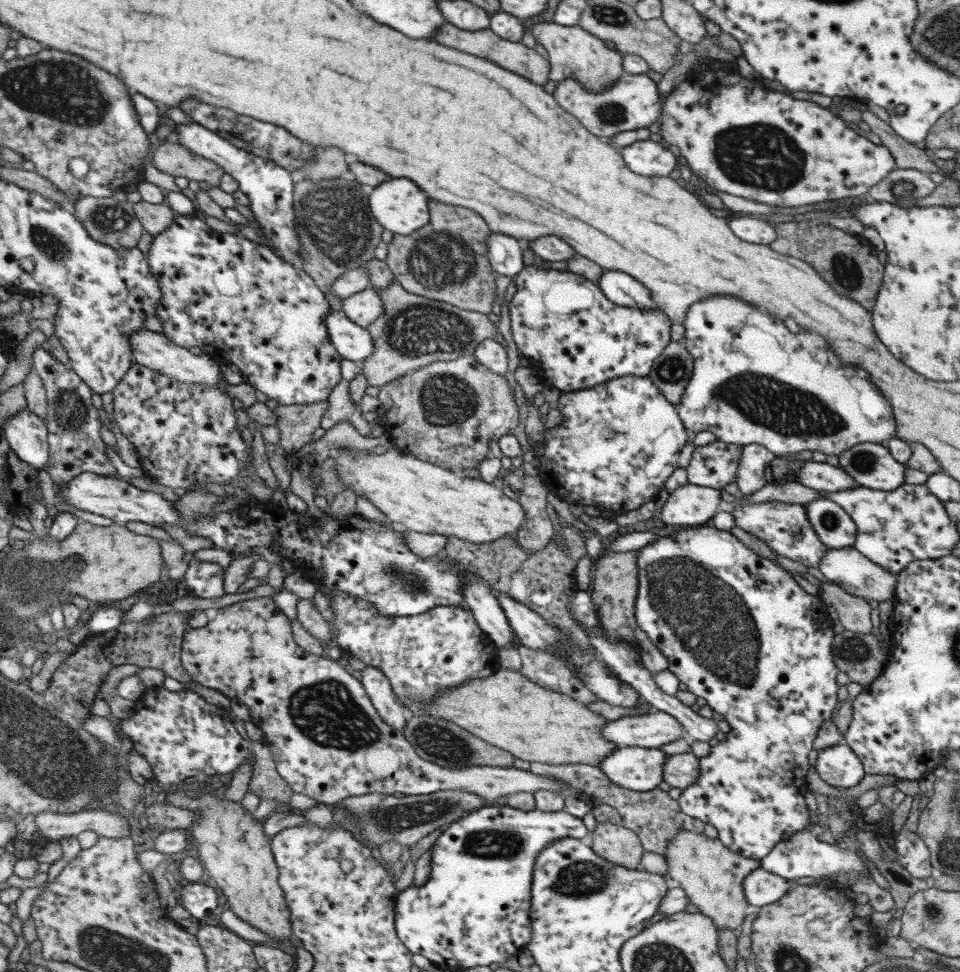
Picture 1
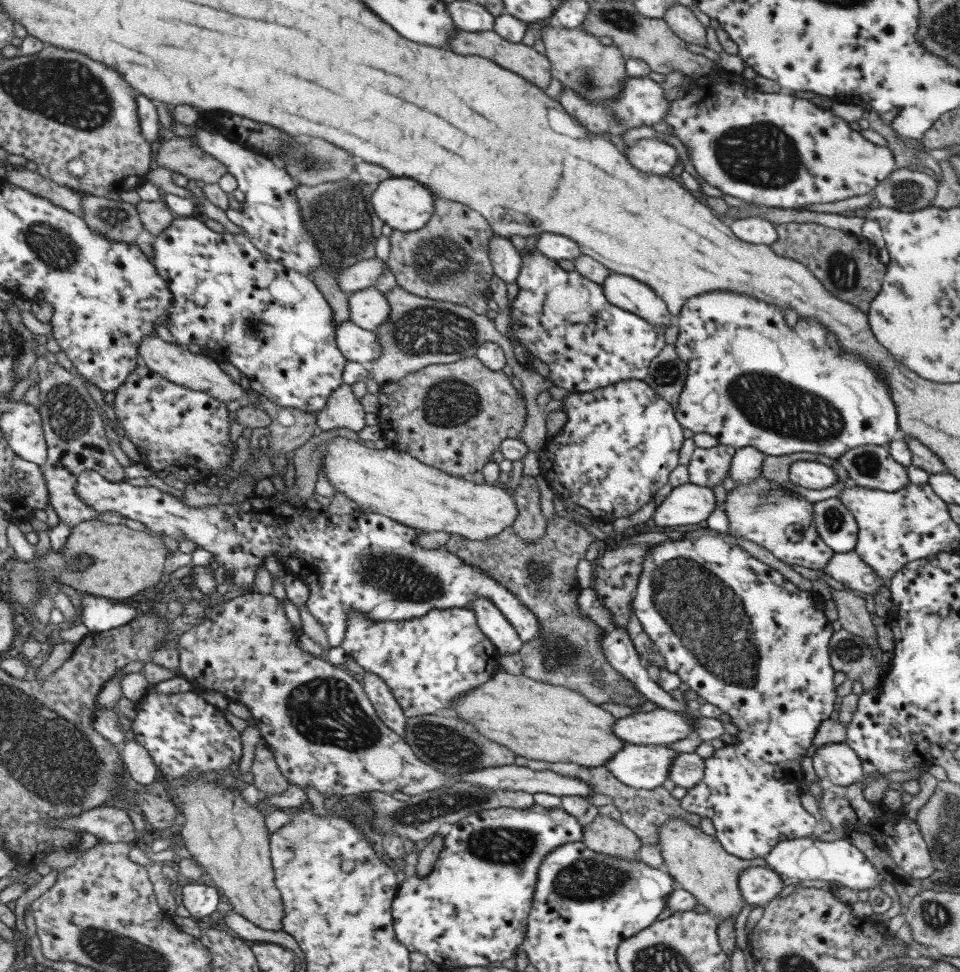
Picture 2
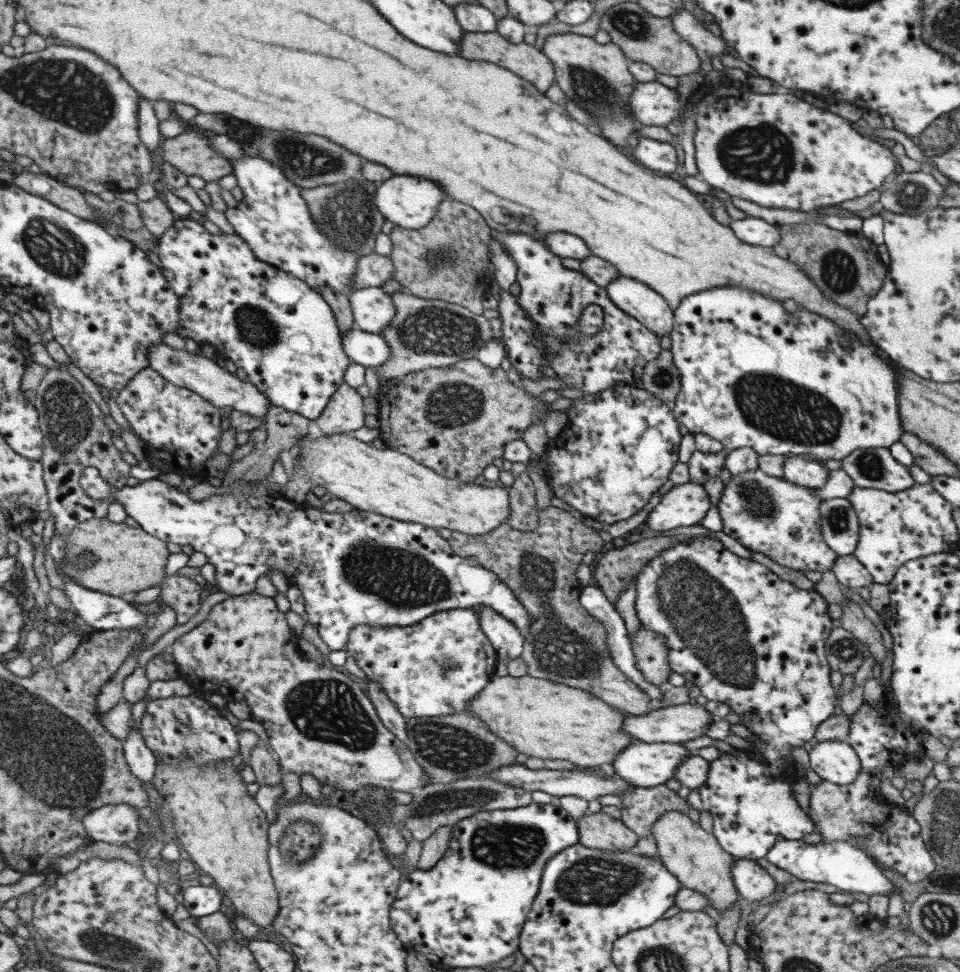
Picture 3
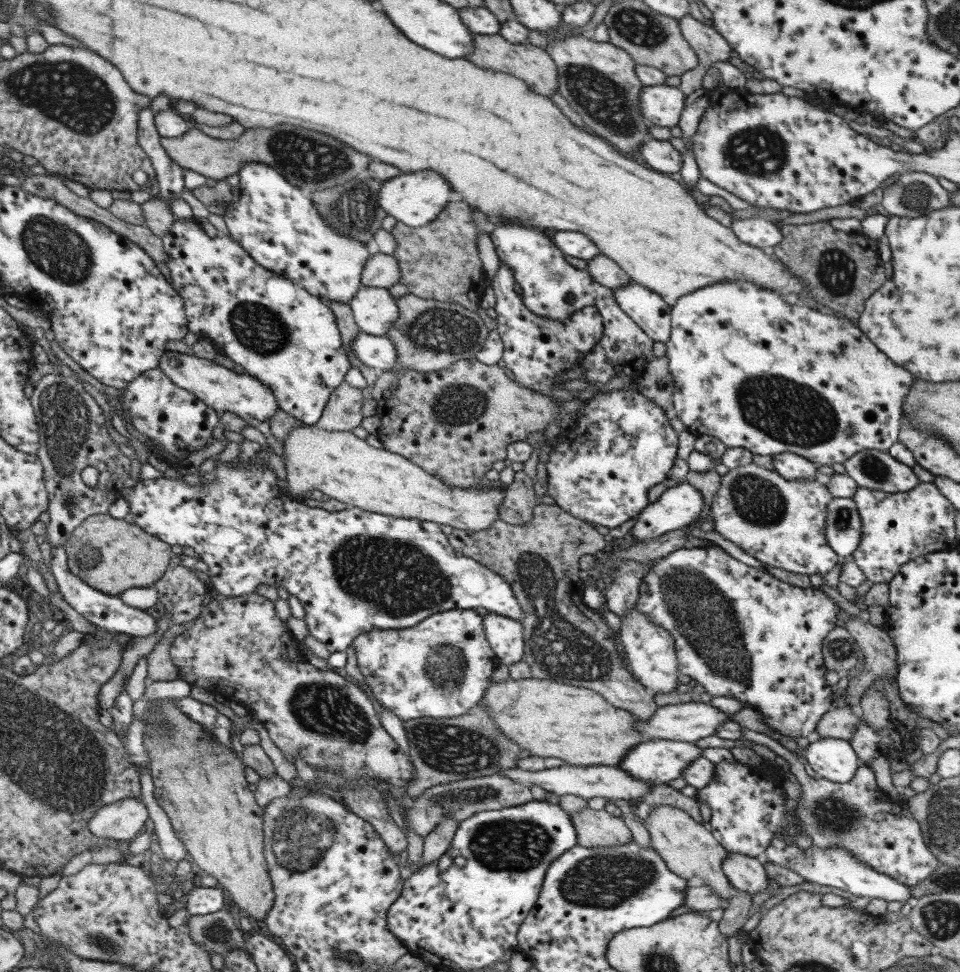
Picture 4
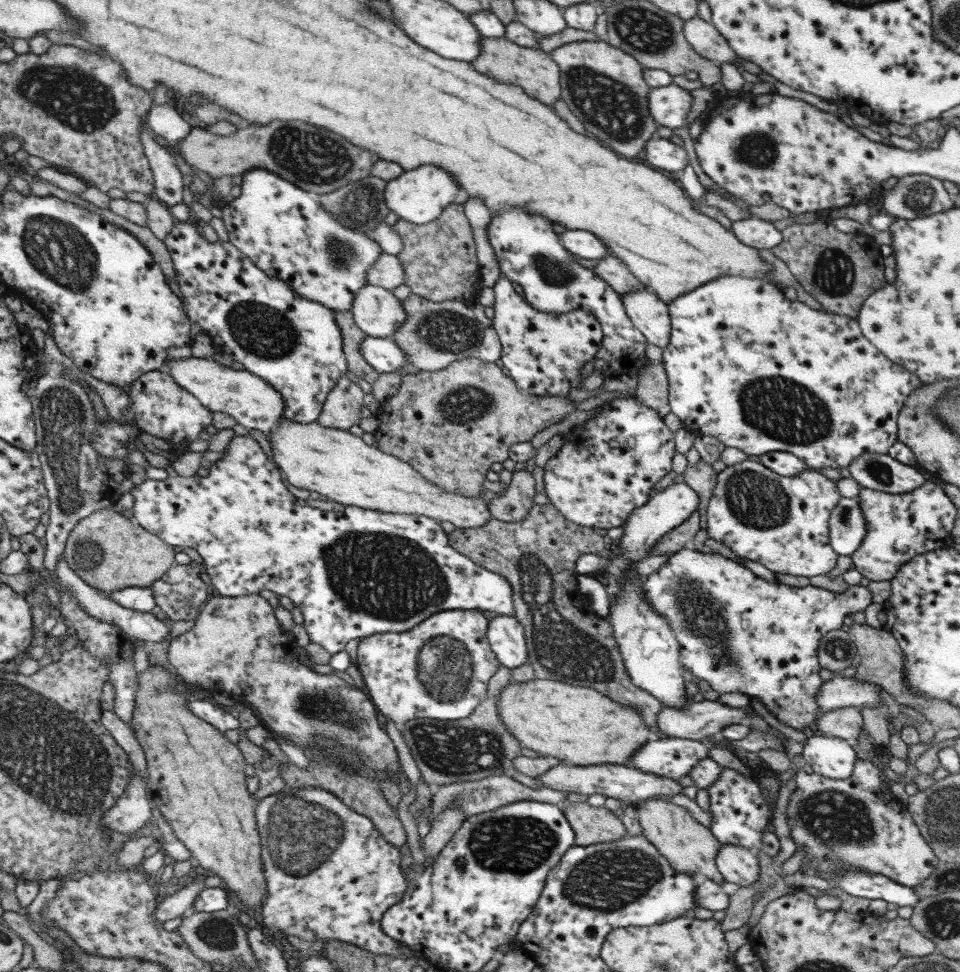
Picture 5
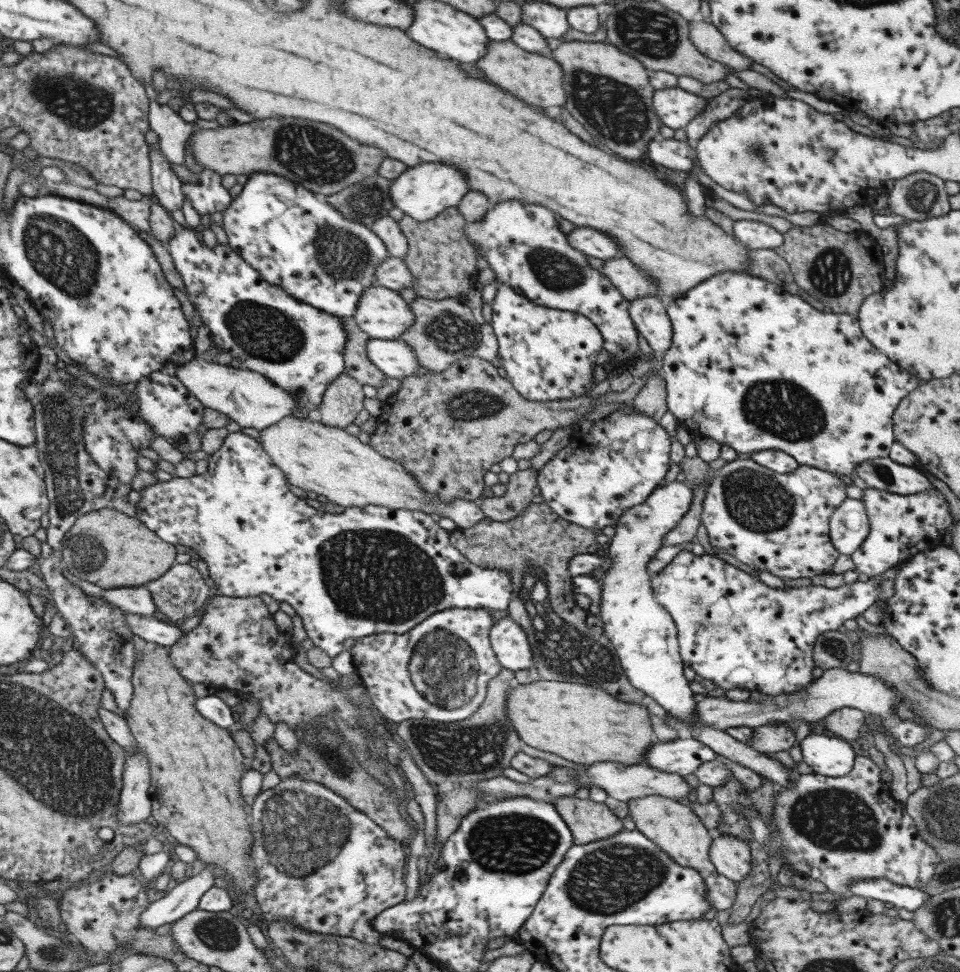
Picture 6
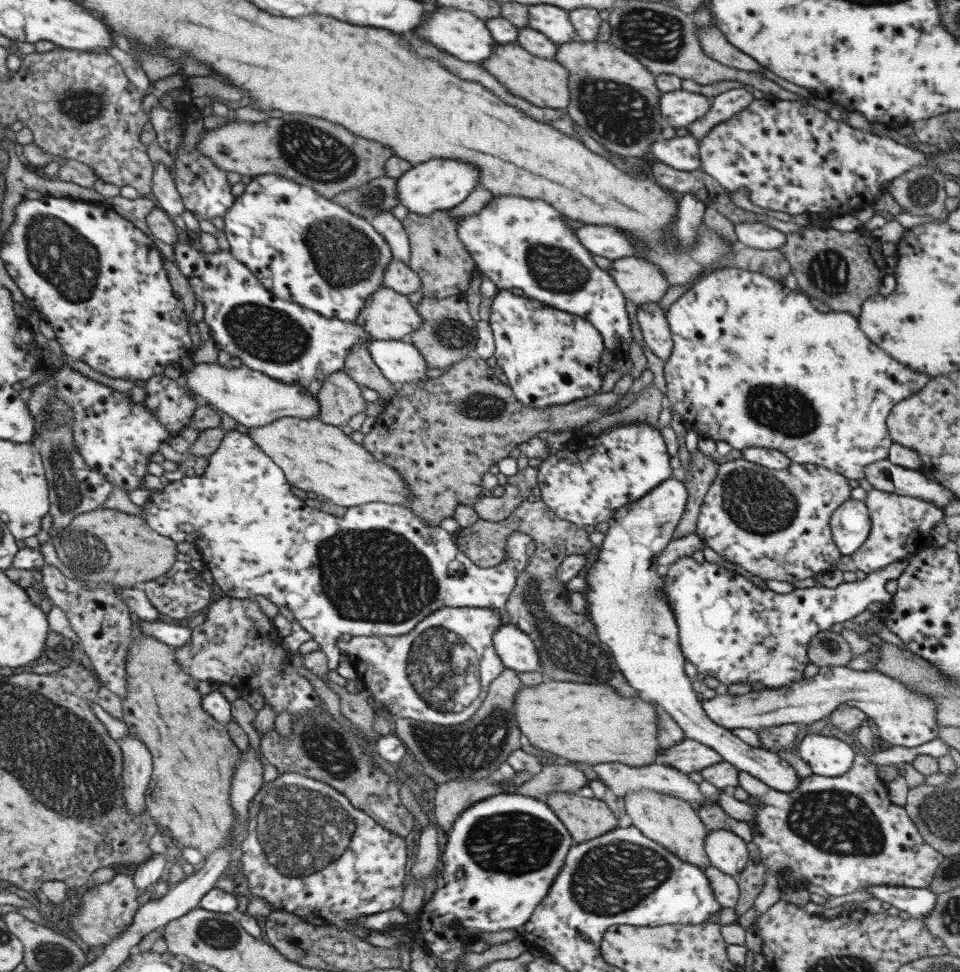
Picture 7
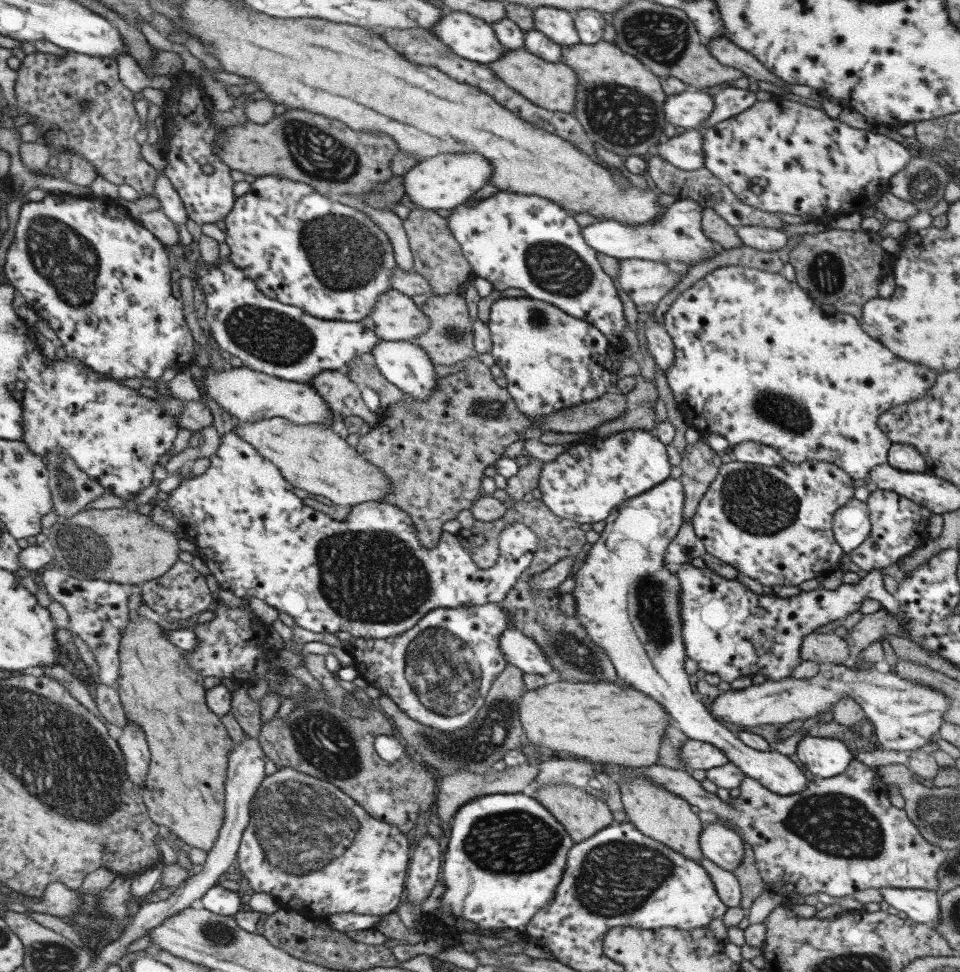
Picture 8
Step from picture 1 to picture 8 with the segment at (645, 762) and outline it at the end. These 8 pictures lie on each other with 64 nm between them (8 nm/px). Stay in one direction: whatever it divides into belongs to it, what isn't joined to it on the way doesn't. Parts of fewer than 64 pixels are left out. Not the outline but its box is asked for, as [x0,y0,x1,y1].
[679,739,729,770]

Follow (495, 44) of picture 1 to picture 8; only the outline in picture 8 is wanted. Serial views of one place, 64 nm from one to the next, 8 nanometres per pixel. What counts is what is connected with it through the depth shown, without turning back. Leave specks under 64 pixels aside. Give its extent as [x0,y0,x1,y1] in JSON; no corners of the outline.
[488,50,578,113]

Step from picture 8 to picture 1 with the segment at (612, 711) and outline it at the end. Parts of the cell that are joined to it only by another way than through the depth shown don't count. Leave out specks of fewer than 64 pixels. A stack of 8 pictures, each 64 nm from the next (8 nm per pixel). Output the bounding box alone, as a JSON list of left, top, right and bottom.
[423,669,617,766]

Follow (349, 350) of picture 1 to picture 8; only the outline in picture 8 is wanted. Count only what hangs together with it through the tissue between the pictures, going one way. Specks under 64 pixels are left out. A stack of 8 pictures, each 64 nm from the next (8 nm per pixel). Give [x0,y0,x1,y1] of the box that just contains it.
[371,339,437,400]

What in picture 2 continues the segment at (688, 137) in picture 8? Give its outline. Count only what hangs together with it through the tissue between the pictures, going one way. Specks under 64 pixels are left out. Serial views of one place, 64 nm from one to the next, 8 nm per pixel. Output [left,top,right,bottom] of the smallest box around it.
[625,138,678,175]

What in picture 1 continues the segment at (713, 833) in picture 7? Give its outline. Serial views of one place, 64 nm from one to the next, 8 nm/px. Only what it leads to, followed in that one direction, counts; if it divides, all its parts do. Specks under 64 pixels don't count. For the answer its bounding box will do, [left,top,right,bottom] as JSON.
[743,867,789,909]

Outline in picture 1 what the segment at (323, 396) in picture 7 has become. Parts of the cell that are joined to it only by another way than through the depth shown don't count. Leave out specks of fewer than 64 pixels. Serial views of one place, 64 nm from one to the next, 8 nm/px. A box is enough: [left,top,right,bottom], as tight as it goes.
[320,377,374,437]

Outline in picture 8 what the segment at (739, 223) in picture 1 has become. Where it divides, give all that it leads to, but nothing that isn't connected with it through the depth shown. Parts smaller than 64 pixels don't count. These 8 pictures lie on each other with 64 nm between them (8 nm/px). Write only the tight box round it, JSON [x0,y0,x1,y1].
[735,226,788,252]

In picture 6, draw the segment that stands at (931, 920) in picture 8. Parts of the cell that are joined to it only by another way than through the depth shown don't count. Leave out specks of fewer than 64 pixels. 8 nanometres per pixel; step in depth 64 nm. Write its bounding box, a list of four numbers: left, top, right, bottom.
[848,879,930,912]

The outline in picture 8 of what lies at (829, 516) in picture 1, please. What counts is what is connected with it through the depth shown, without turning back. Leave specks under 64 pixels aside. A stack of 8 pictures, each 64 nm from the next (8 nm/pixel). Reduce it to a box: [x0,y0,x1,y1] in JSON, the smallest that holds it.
[832,498,871,555]

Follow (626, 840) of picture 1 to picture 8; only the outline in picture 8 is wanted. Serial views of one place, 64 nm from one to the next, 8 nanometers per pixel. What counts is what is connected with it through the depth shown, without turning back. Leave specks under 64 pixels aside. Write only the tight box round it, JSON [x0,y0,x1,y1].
[534,784,615,843]

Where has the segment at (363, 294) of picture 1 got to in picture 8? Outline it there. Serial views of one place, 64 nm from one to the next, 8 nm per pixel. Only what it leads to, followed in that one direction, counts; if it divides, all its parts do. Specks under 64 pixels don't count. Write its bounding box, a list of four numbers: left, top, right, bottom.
[361,289,430,342]

